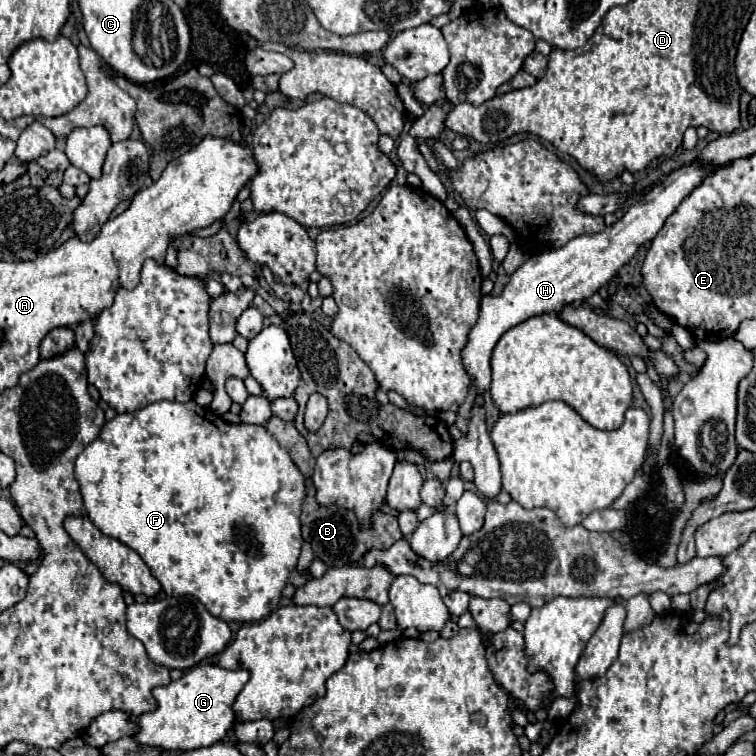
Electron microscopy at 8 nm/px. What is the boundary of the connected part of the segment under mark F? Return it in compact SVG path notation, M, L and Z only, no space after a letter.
M194 400L152 402L142 410L116 414L112 420L108 420L102 426L98 438L90 442L76 458L76 480L80 484L84 508L88 512L88 518L94 522L94 526L98 526L104 534L132 546L148 564L152 574L160 580L168 596L180 596L180 594L196 596L212 616L226 622L258 622L278 608L282 588L286 586L290 572L296 568L300 548L302 548L300 506L302 506L306 486L304 486L304 476L294 466L288 452L280 448L280 444L266 432L264 426L250 426L242 422L230 424L222 416L214 416L210 408L198 406Z

